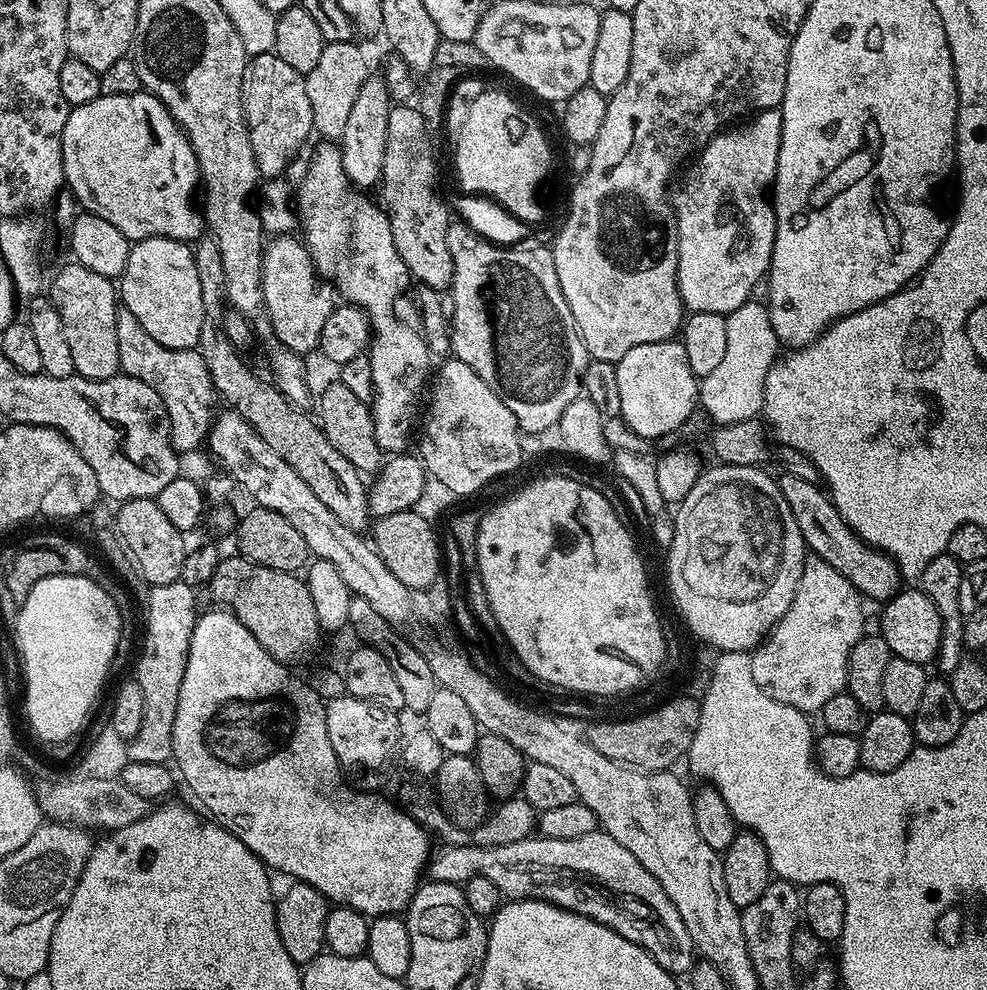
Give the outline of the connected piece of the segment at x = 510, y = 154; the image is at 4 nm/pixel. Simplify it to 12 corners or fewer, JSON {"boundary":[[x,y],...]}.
{"boundary":[[478,94],[454,144],[465,193],[537,225],[552,152],[514,97]]}

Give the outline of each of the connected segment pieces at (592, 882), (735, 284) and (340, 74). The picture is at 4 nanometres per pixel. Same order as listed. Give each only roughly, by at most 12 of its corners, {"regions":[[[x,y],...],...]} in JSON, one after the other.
{"regions":[[[603,830],[448,846],[428,880],[485,876],[610,926],[667,972],[692,939],[658,878]],[[780,109],[717,132],[670,199],[689,313],[767,277]],[[356,42],[325,43],[304,77],[313,129],[339,141],[369,75]]]}

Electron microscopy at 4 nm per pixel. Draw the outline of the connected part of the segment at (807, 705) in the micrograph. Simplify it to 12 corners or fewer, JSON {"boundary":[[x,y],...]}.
{"boundary":[[805,559],[754,682],[819,713],[866,632],[859,590]]}

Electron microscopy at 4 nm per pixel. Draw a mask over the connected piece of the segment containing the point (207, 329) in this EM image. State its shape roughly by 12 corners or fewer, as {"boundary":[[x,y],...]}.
{"boundary":[[194,244],[198,351],[217,393],[350,530],[369,527],[365,477],[224,333],[226,270]]}

